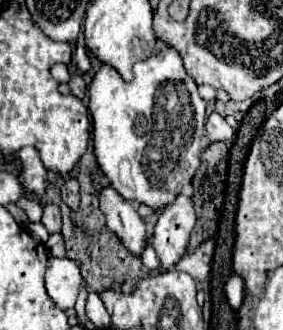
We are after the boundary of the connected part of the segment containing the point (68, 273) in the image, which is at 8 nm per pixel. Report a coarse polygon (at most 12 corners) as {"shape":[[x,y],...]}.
{"shape":[[48,258],[46,292],[68,310],[76,304],[80,268],[70,258]]}

